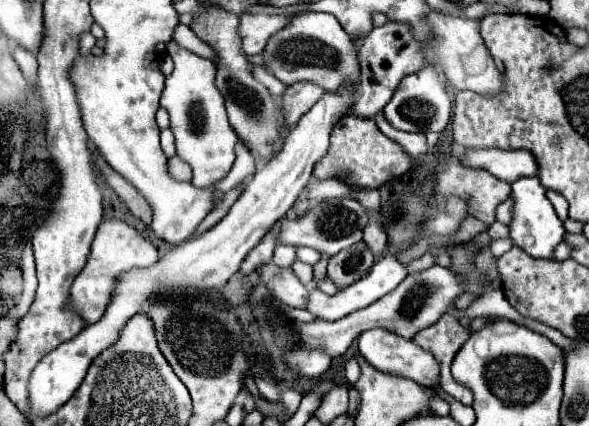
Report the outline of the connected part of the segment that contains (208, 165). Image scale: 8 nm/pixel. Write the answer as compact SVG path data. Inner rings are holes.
M176 41L166 45L166 53L174 61L174 71L166 77L166 89L160 99L160 107L170 113L170 129L176 137L176 153L182 161L192 167L194 187L212 187L216 181L228 175L236 159L234 145L238 135L230 129L224 97L214 85L216 65L210 59L198 57L196 53L180 47Z

